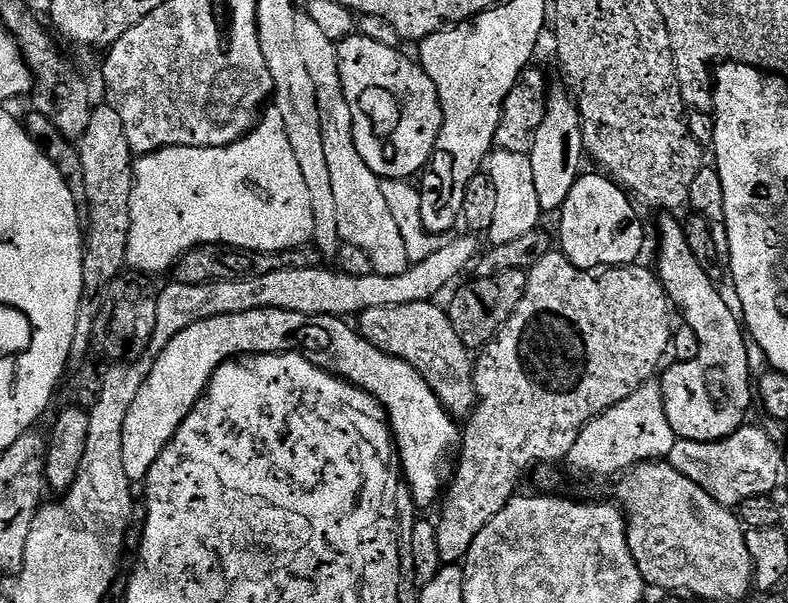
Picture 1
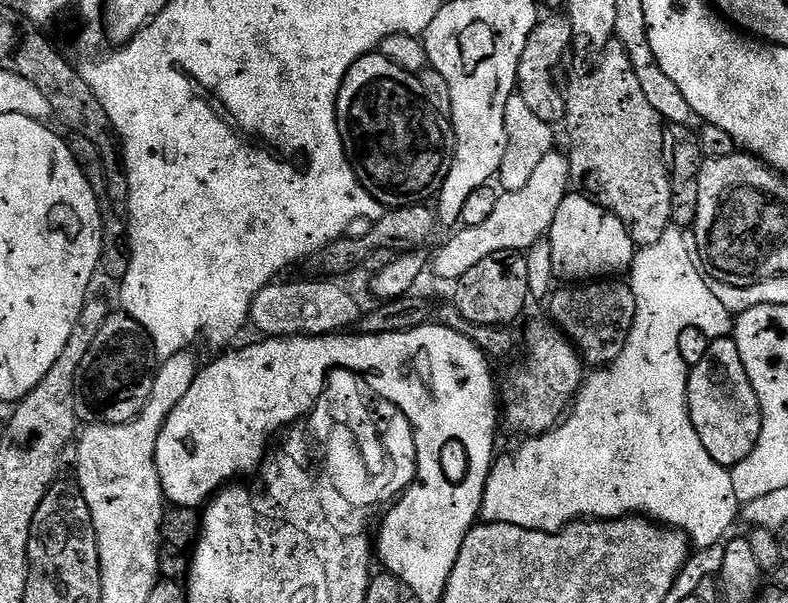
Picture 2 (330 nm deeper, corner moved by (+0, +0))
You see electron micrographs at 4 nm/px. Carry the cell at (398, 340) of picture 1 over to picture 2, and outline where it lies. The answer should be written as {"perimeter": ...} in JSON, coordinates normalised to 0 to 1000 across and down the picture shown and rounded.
{"perimeter":[[[416,461],[376,464],[372,471],[346,468],[336,474],[320,502],[319,542],[335,551],[336,559],[419,557],[451,546],[458,527],[457,504],[435,478],[435,469]]]}

